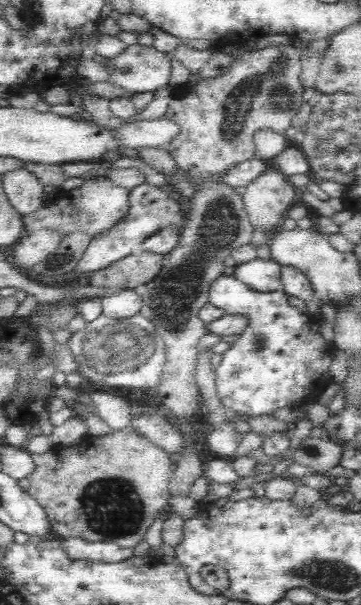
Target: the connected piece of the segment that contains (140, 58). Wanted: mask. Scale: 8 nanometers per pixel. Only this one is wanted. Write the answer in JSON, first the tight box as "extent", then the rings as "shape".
{"extent":[106,46,172,95],"shape":[[[124,46],[120,56],[107,60],[111,75],[106,82],[132,95],[153,92],[169,85],[172,60],[171,53],[157,52],[153,46]]]}

